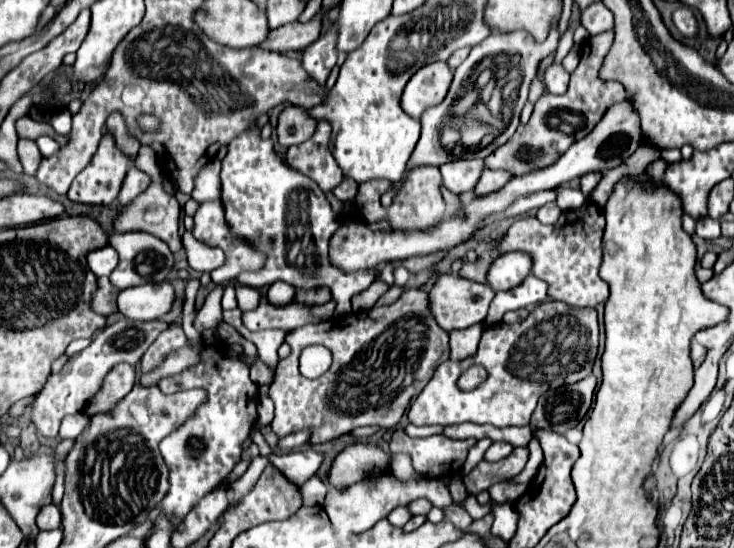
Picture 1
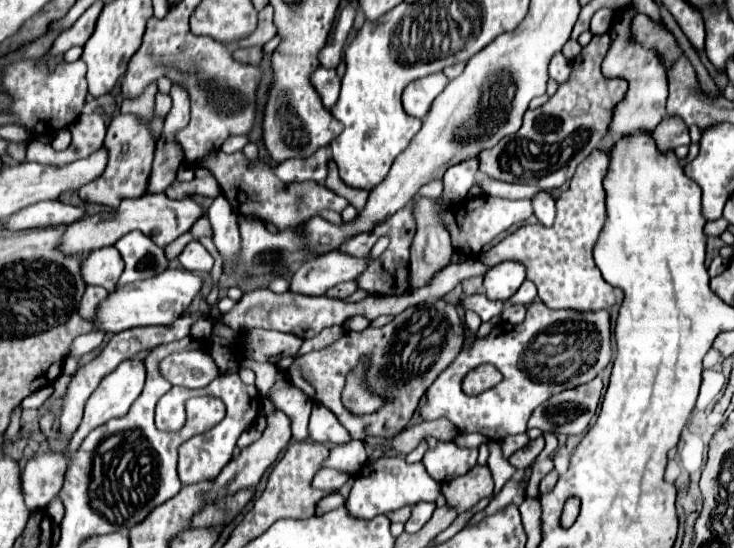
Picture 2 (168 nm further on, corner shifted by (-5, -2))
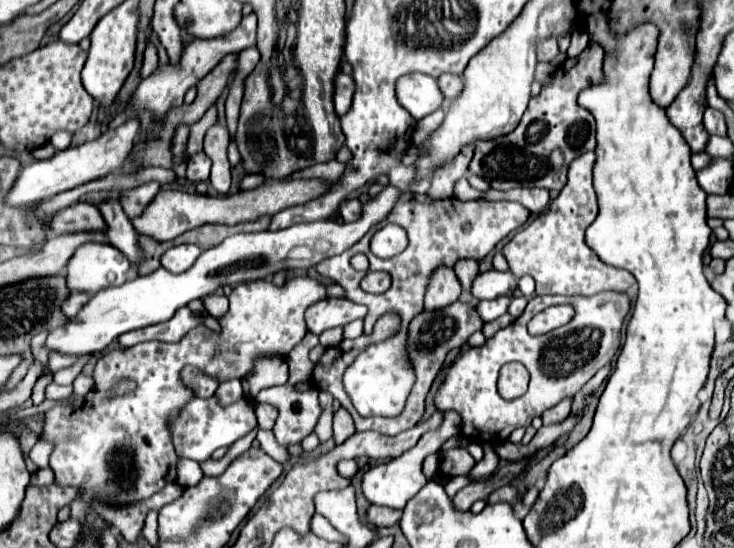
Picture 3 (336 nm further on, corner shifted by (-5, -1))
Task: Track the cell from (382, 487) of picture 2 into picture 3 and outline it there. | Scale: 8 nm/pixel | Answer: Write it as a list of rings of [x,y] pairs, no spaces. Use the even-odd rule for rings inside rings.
[[[441,412],[443,414],[443,422],[439,428],[431,430],[431,432],[425,432],[421,436],[421,440],[417,442],[415,448],[407,450],[405,454],[401,454],[399,458],[393,458],[393,460],[387,460],[387,462],[379,462],[375,466],[371,466],[365,476],[363,476],[363,494],[365,498],[371,502],[371,504],[377,504],[377,506],[389,506],[389,508],[395,508],[395,510],[403,510],[407,500],[411,500],[425,484],[427,484],[427,478],[423,476],[421,472],[421,464],[425,460],[425,456],[429,452],[439,452],[441,450],[441,442],[447,442],[453,436],[459,434],[459,414],[455,412]]]

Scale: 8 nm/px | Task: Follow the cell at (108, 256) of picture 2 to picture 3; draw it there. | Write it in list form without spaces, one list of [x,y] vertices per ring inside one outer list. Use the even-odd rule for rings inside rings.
[[[85,242],[67,264],[67,288],[71,292],[95,294],[107,286],[129,280],[131,264],[107,242]]]

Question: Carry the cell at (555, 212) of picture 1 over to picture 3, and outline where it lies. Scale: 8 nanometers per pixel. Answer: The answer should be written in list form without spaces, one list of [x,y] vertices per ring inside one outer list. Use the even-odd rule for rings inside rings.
[[[513,188],[503,192],[503,200],[519,202],[533,214],[541,214],[549,204],[549,192],[545,188]]]

